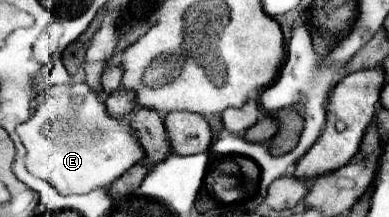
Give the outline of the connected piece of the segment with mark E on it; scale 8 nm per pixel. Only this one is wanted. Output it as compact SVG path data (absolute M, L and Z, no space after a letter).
M73 81L47 89L31 121L19 125L17 133L27 147L29 171L49 181L59 193L69 195L109 189L115 179L145 157L129 123L131 115L111 117L97 91L85 81Z

